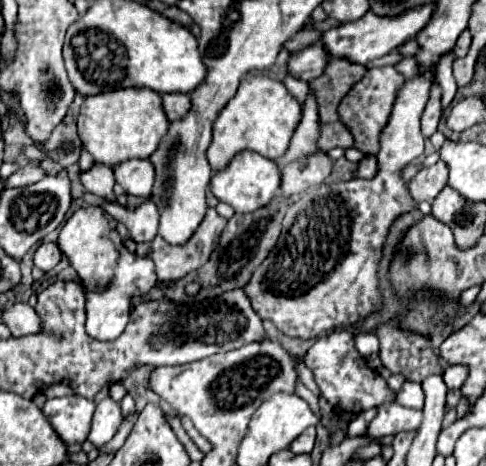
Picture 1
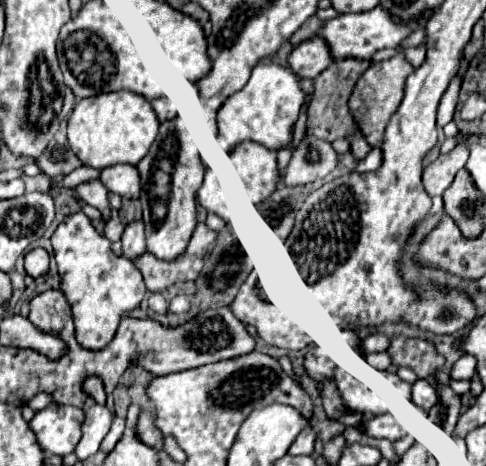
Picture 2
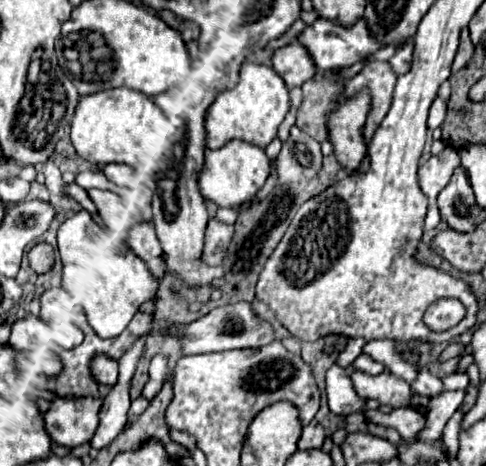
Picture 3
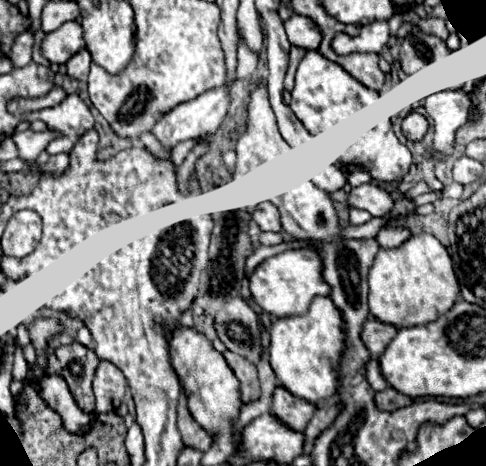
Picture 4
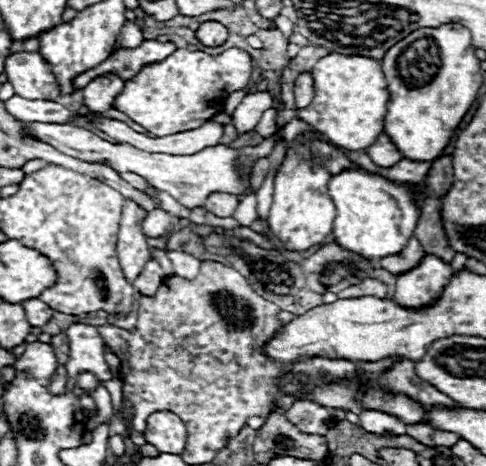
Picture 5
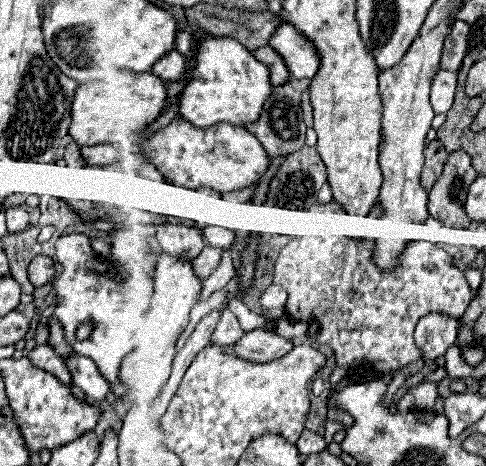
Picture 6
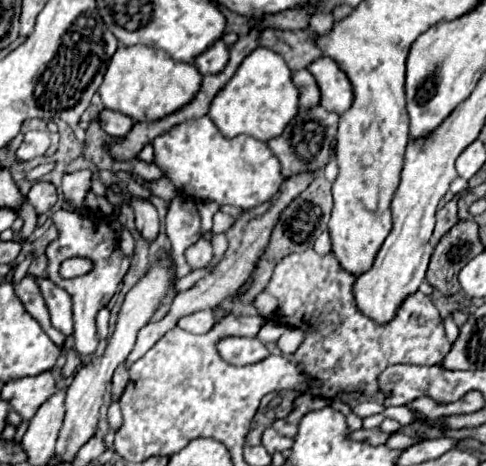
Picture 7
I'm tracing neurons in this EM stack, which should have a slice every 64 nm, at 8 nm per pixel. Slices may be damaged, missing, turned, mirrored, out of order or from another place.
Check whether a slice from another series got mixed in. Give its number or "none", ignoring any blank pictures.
none

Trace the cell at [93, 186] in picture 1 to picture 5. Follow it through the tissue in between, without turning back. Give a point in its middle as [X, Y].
[244, 119]

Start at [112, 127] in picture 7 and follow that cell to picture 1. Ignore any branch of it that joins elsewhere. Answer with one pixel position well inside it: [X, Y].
[137, 176]

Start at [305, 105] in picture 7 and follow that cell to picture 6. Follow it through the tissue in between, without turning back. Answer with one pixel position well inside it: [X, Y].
[278, 71]

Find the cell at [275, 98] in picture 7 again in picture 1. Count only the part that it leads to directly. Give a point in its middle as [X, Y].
[263, 117]

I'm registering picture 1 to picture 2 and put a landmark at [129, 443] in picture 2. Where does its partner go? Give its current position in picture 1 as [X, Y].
[144, 432]

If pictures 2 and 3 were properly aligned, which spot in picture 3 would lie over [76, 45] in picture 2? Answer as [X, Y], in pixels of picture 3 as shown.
[78, 45]

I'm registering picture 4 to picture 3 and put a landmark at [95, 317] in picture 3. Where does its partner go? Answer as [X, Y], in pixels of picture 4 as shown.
[328, 72]

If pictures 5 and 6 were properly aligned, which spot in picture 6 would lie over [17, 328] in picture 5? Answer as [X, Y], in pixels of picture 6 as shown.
[323, 463]

